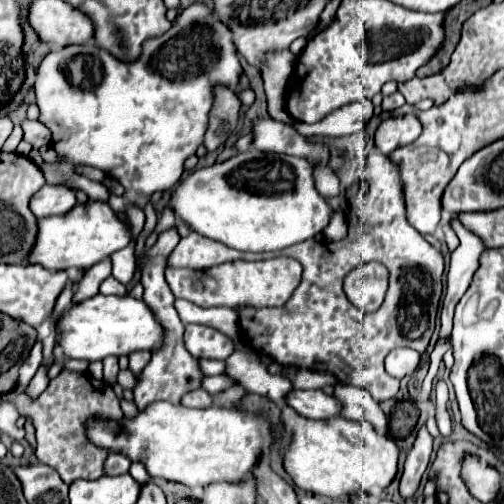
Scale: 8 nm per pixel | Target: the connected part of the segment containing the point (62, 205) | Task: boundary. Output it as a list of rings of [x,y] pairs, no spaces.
[[[44,185],[34,197],[30,199],[32,213],[42,219],[50,215],[62,215],[68,213],[76,205],[76,195],[66,187],[50,187]]]

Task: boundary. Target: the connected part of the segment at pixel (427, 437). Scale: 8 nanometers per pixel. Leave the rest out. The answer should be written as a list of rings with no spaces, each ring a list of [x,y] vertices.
[[[422,425],[418,429],[418,435],[416,435],[412,449],[406,455],[404,471],[402,471],[402,477],[400,477],[400,495],[404,499],[414,495],[414,491],[416,491],[416,487],[418,487],[426,467],[428,467],[430,453],[432,453],[432,435],[428,433],[426,425]]]

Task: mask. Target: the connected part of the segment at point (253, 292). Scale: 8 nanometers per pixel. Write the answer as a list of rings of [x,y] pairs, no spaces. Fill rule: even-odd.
[[[276,257],[266,261],[230,261],[202,273],[192,269],[166,267],[166,283],[170,285],[174,297],[182,297],[198,307],[226,305],[234,309],[246,303],[254,307],[280,307],[292,297],[296,285],[300,283],[300,271],[302,265],[290,257]]]

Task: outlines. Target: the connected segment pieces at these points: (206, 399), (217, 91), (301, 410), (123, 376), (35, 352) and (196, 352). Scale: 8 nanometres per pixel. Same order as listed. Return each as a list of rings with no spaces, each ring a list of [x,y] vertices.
[[[194,389],[194,393],[186,393],[186,397],[182,397],[180,403],[182,403],[184,407],[202,409],[202,407],[210,407],[210,405],[212,405],[212,395],[206,393],[204,389]]]
[[[214,85],[214,111],[210,111],[210,121],[204,137],[204,147],[208,151],[218,149],[218,145],[222,145],[232,135],[238,123],[238,113],[240,101],[234,91],[222,85]]]
[[[292,389],[286,397],[284,403],[290,405],[298,415],[306,417],[306,419],[328,419],[328,417],[336,417],[340,411],[340,403],[326,395],[324,391],[300,391],[300,389]]]
[[[130,369],[120,370],[117,383],[125,389],[134,389],[136,385],[136,378],[135,375],[130,371]]]
[[[38,341],[38,343],[32,347],[32,351],[30,351],[28,359],[20,365],[18,387],[20,387],[20,385],[28,385],[28,383],[30,383],[30,379],[34,377],[34,373],[36,373],[36,371],[38,371],[38,367],[40,367],[40,363],[42,363],[42,343]]]
[[[186,325],[184,331],[186,349],[194,357],[208,357],[224,361],[234,353],[234,343],[220,331],[202,325]]]

